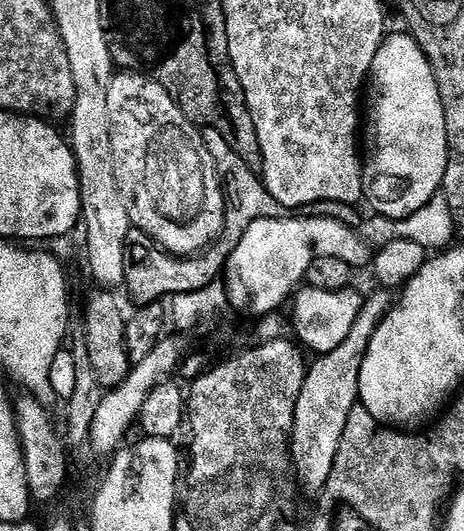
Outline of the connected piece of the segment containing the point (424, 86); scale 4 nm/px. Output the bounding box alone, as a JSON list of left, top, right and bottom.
[362,31,448,219]

